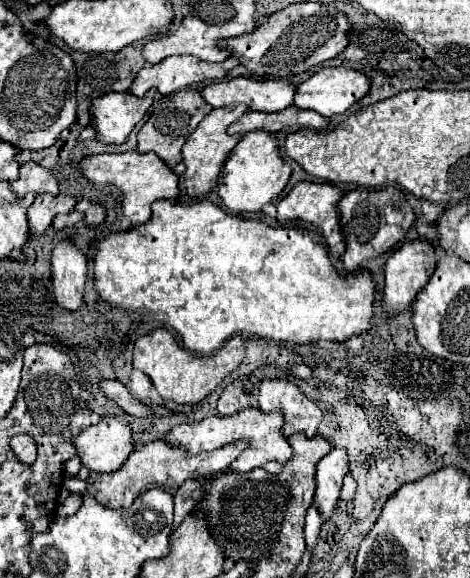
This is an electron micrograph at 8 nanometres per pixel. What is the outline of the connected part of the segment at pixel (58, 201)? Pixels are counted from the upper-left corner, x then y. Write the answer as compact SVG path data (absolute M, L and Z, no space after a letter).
M38 194L32 208L28 210L32 234L42 234L58 214L68 214L76 206L76 198L70 194Z

